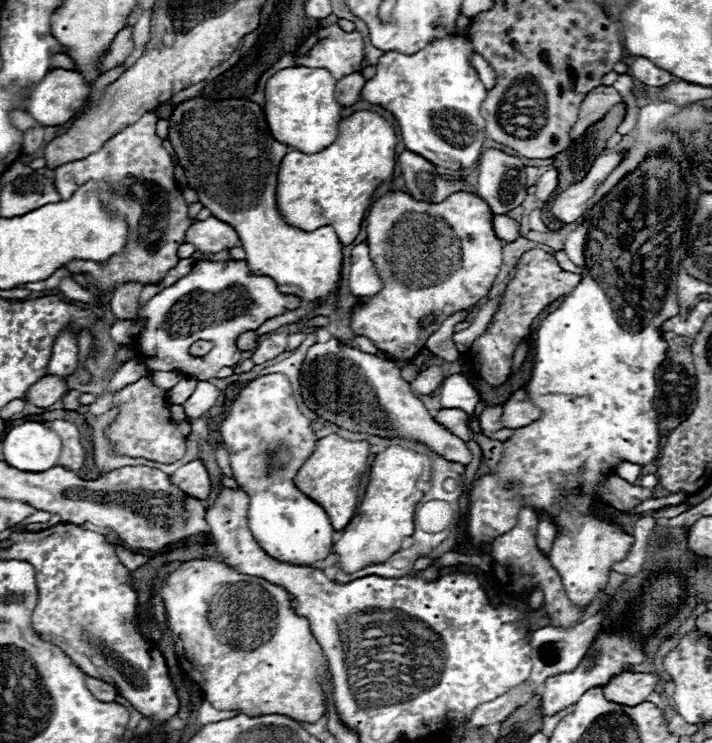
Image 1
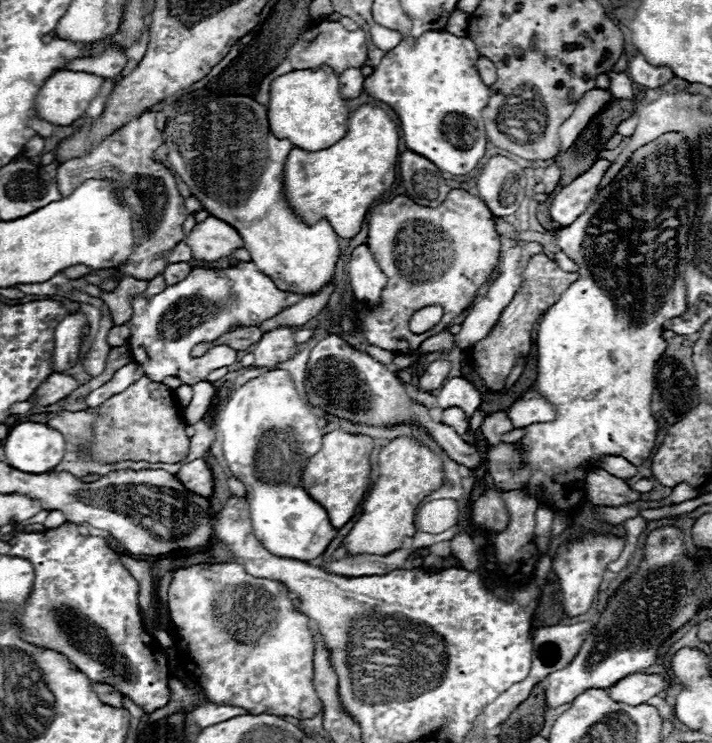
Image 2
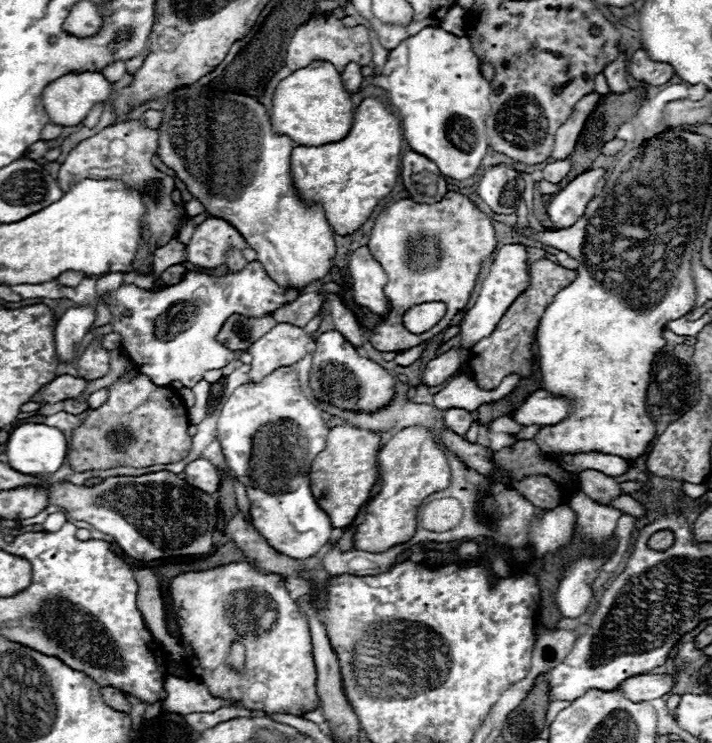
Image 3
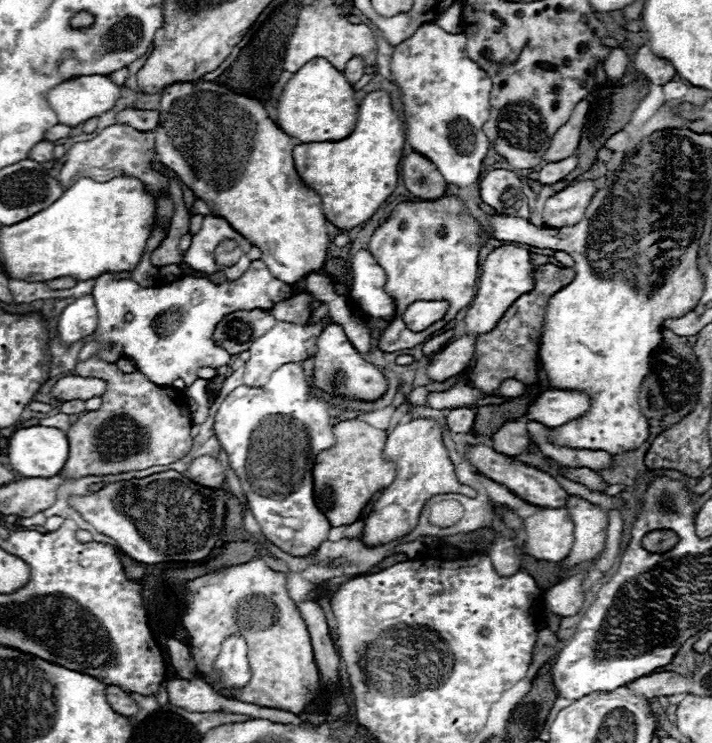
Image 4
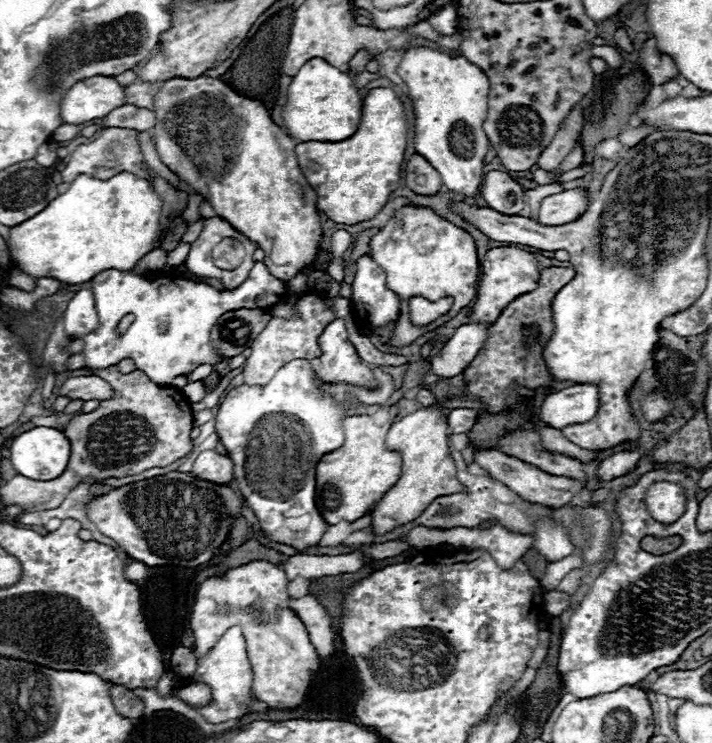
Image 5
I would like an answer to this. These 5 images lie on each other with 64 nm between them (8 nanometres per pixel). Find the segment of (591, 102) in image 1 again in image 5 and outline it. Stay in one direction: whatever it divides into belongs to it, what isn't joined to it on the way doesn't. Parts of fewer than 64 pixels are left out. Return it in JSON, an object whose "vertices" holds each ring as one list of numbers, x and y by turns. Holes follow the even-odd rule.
{"vertices":[[578,104,570,112,566,126,556,132,554,140,550,142,550,146,538,158,538,168,542,168,542,170,554,170,554,168,558,168,560,162,572,152,574,144,580,140,582,124,584,124,584,120,582,120,582,106]]}

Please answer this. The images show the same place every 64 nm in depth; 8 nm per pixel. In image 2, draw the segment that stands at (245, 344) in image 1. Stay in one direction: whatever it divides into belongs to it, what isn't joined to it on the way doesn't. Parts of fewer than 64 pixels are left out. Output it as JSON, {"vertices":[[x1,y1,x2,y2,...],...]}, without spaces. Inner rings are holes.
{"vertices":[[250,326,250,328,236,328,230,334,222,336,222,340,218,340,220,344,228,344,234,350,246,350,248,346,256,344,262,338,262,332,258,326]]}

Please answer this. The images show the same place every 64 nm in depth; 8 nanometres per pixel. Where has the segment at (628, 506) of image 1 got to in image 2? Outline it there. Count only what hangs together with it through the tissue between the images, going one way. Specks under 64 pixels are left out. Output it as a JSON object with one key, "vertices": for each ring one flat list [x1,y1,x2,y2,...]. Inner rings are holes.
{"vertices":[[594,468,586,480,588,500,598,506,622,506,640,500,640,494,634,492,622,478,608,474,606,470]]}

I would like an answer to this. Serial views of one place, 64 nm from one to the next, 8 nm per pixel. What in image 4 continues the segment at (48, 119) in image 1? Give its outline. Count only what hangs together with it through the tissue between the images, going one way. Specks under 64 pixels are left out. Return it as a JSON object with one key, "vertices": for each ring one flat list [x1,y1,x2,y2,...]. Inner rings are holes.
{"vertices":[[100,74,70,78,48,92,48,104,54,110,58,124,66,124,66,126,78,126,92,116,100,116,102,112,110,110,118,98,120,98,118,86,108,76,100,76]]}

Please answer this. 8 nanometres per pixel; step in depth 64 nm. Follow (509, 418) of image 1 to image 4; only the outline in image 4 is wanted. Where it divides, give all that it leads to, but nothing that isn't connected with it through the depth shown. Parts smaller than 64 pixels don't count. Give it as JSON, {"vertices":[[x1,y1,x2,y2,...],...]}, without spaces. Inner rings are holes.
{"vertices":[[546,390,528,406,528,412,522,418,540,422,548,428,556,428,582,416,588,410,588,406,590,400,582,392]]}

